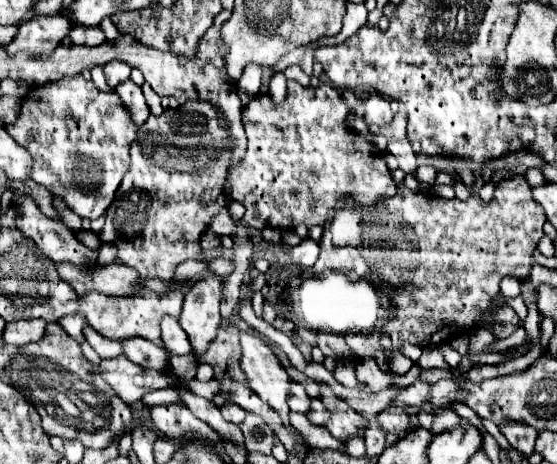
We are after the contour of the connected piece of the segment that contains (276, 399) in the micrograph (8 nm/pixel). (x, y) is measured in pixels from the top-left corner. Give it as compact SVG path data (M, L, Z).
M241 332L241 350L239 366L249 382L249 388L275 408L287 426L287 394L291 380L285 368L279 364L273 350L253 334Z

